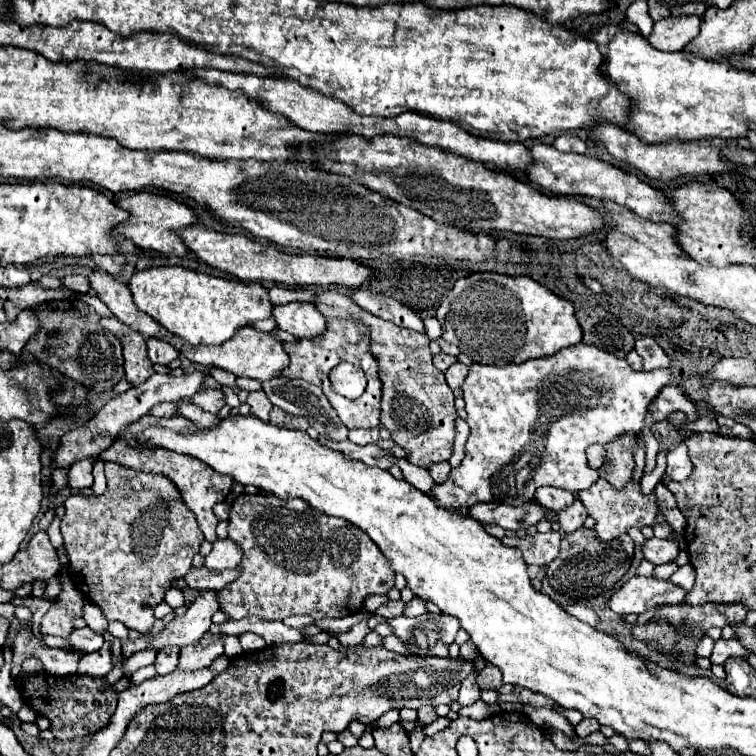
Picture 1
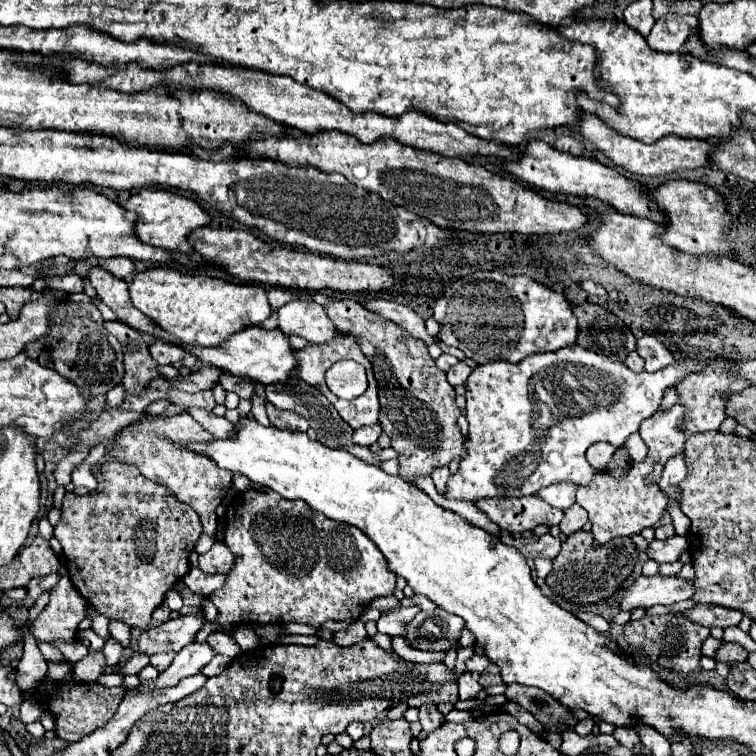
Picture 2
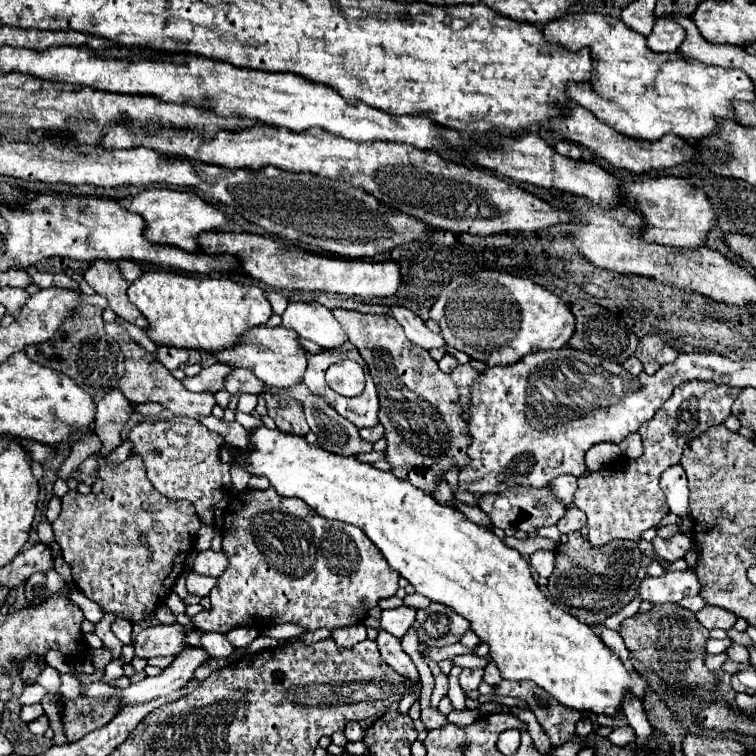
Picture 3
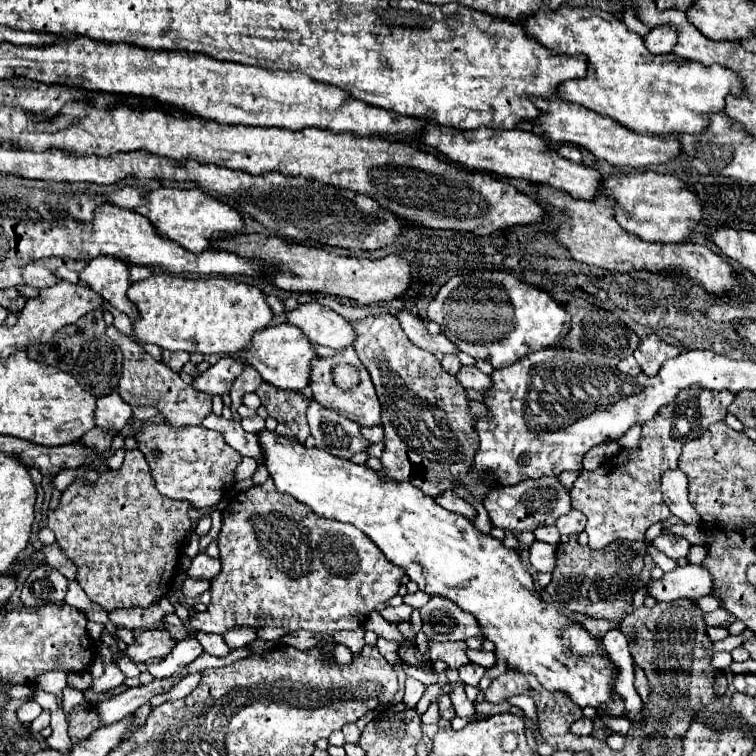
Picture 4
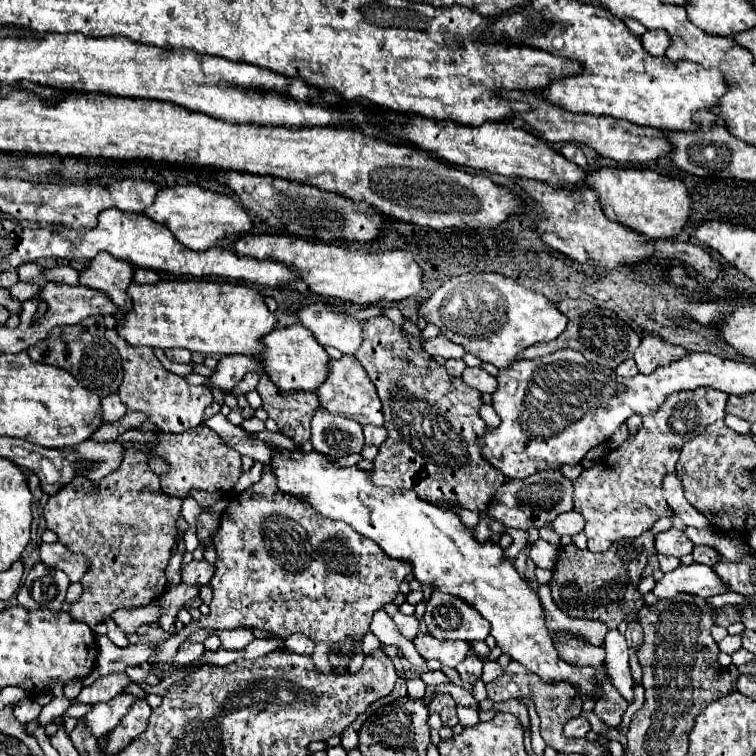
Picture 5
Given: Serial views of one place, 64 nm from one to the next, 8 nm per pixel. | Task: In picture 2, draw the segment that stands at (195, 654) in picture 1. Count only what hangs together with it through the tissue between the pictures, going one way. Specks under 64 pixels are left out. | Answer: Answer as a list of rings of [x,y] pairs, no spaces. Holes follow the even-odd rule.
[[[192,642],[176,654],[174,662],[156,680],[144,680],[144,682],[140,682],[138,688],[152,692],[152,690],[164,690],[164,688],[176,686],[180,680],[198,674],[200,668],[204,664],[208,664],[214,656],[216,656],[216,652],[206,642],[202,642],[202,644]]]

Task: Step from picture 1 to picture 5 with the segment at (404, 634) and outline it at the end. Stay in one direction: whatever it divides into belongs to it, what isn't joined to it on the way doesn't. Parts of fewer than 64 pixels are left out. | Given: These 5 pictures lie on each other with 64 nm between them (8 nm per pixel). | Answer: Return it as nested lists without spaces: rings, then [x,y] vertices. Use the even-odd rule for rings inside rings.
[[[440,590],[432,592],[426,608],[426,626],[440,640],[484,640],[490,634],[488,622],[462,598]]]

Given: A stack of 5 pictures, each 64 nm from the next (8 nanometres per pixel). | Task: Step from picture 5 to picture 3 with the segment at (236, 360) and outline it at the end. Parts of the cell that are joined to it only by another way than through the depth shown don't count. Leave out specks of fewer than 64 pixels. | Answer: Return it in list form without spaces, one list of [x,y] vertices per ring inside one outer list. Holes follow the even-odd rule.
[[[216,362],[212,366],[204,368],[198,376],[184,378],[184,384],[192,392],[210,392],[210,394],[216,394],[216,392],[224,390],[224,382],[226,382],[226,378],[228,378],[228,374],[232,370],[234,368],[224,364],[224,362]]]

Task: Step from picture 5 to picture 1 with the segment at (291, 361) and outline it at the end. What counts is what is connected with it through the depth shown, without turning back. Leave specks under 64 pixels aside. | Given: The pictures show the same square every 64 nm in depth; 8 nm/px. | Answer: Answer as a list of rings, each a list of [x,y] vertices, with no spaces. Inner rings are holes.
[[[252,326],[240,328],[240,332],[236,332],[236,336],[232,336],[230,340],[226,340],[220,346],[190,346],[188,344],[188,348],[182,348],[180,352],[186,358],[190,358],[192,362],[222,368],[226,372],[232,372],[234,376],[254,378],[258,382],[266,382],[266,380],[280,376],[280,372],[290,364],[290,356],[286,354],[282,340],[274,332],[260,332]]]

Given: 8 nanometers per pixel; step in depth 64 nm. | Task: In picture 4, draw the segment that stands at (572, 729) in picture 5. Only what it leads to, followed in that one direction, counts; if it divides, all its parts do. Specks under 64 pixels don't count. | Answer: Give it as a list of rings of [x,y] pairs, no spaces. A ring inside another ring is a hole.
[[[580,718],[570,726],[570,732],[576,736],[588,736],[588,734],[592,734],[592,730],[594,730],[592,720],[588,720],[588,718]]]

